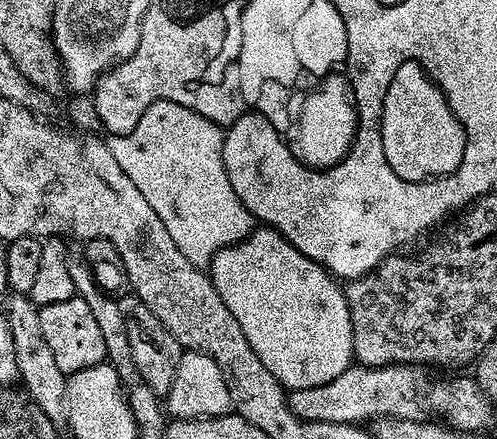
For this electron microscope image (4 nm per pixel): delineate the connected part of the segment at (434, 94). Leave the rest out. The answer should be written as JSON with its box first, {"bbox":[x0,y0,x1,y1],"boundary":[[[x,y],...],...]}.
{"bbox":[378,65,464,178],"boundary":[[[404,65],[404,69],[396,72],[396,81],[392,81],[390,87],[392,93],[388,93],[387,99],[382,103],[382,115],[378,119],[381,151],[389,165],[396,166],[397,172],[404,176],[446,178],[448,174],[455,173],[457,166],[464,163],[464,127],[452,113],[447,96],[441,92],[439,85],[433,83],[424,69],[416,69],[416,65]]]}

